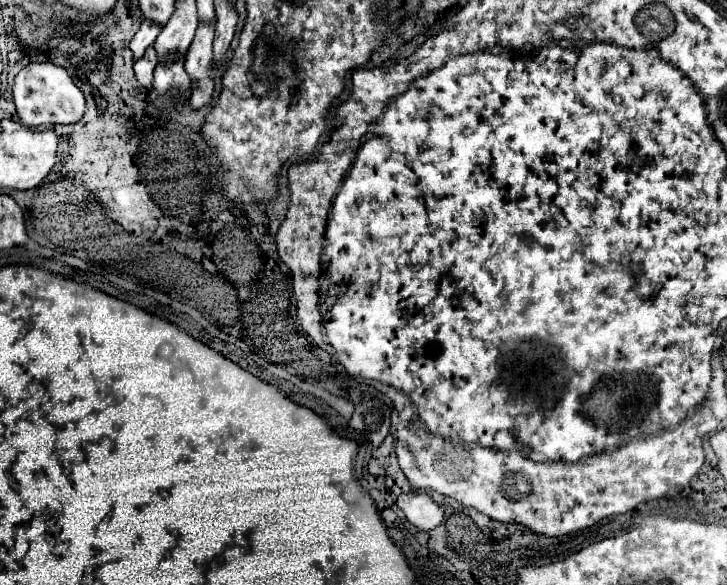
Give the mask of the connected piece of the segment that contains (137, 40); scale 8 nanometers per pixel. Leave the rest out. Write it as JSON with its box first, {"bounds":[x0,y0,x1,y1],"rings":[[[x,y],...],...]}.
{"bounds":[130,21,160,61],"rings":[[[142,21],[138,33],[130,41],[130,49],[134,53],[134,61],[138,61],[138,59],[144,57],[144,51],[154,43],[154,39],[158,37],[158,33],[160,33],[160,27],[154,27],[154,23],[144,23]]]}

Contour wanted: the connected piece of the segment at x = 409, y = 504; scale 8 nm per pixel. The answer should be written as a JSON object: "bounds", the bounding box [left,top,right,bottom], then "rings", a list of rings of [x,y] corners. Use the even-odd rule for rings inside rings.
{"bounds":[398,493,442,531],"rings":[[[406,493],[398,497],[398,507],[406,519],[420,531],[432,531],[442,523],[442,507],[432,501],[428,493]]]}

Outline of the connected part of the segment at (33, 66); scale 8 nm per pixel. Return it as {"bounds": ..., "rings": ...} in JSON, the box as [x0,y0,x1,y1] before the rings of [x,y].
{"bounds":[12,63,86,127],"rings":[[[30,63],[16,75],[16,83],[12,87],[16,111],[20,115],[22,125],[26,127],[42,127],[42,125],[68,125],[76,123],[84,117],[86,101],[82,91],[76,87],[72,77],[58,65],[52,63]]]}

